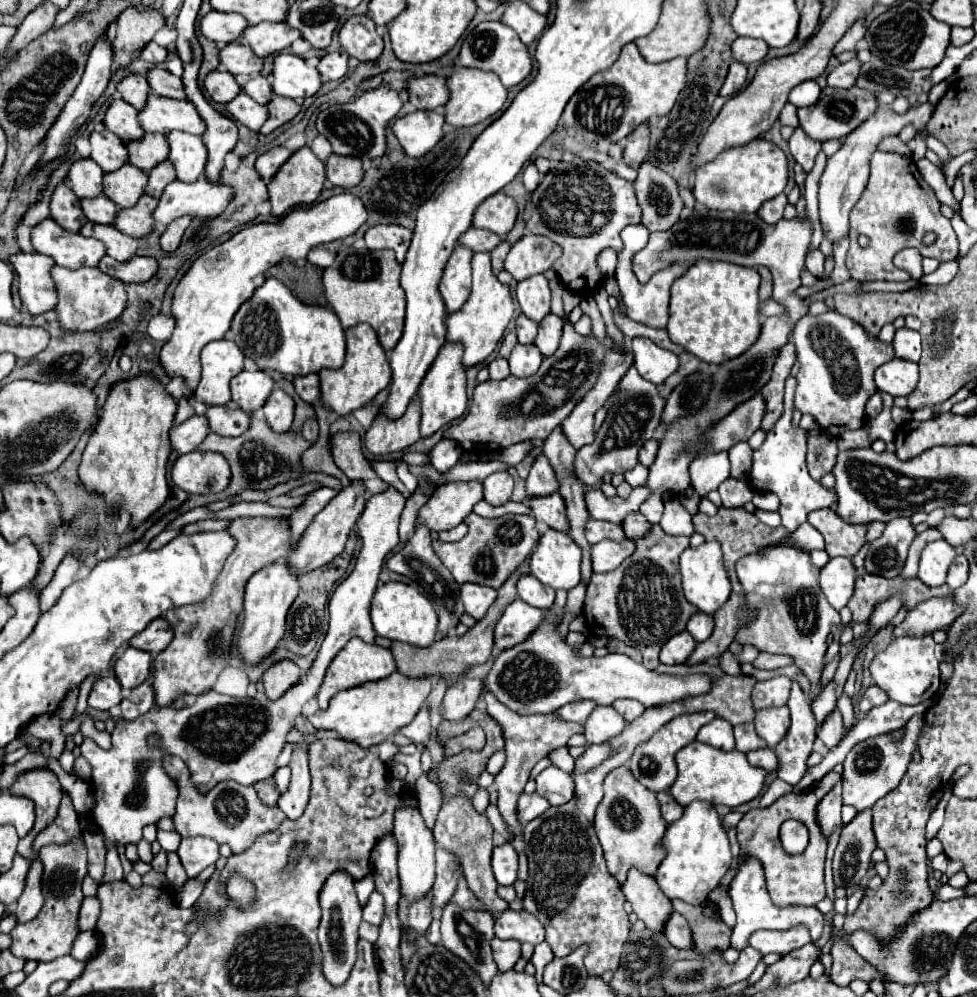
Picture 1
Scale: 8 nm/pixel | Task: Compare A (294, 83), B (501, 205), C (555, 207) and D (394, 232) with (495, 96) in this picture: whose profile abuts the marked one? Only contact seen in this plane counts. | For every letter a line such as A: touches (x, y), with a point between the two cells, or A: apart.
A: apart
B: apart
C: apart
D: apart

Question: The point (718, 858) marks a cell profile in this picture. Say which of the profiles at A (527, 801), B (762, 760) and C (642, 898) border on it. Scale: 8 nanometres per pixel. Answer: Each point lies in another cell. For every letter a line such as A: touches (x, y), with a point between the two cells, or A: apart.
A: apart
B: apart
C: touches (661, 889)

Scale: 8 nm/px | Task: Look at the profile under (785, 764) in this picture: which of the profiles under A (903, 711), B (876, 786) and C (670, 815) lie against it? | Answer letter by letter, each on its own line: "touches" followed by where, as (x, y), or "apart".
A: touches (802, 777)
B: apart
C: apart

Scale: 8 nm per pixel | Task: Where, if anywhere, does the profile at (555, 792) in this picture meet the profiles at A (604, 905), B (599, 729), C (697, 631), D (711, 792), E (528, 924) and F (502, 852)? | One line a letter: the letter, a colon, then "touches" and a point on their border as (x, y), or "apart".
A: touches (570, 799)
B: apart
C: apart
D: apart
E: apart
F: apart

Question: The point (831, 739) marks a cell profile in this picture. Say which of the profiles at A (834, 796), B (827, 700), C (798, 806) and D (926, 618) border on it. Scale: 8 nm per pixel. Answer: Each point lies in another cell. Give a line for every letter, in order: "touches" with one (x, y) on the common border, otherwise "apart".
A: apart
B: touches (827, 716)
C: apart
D: apart

